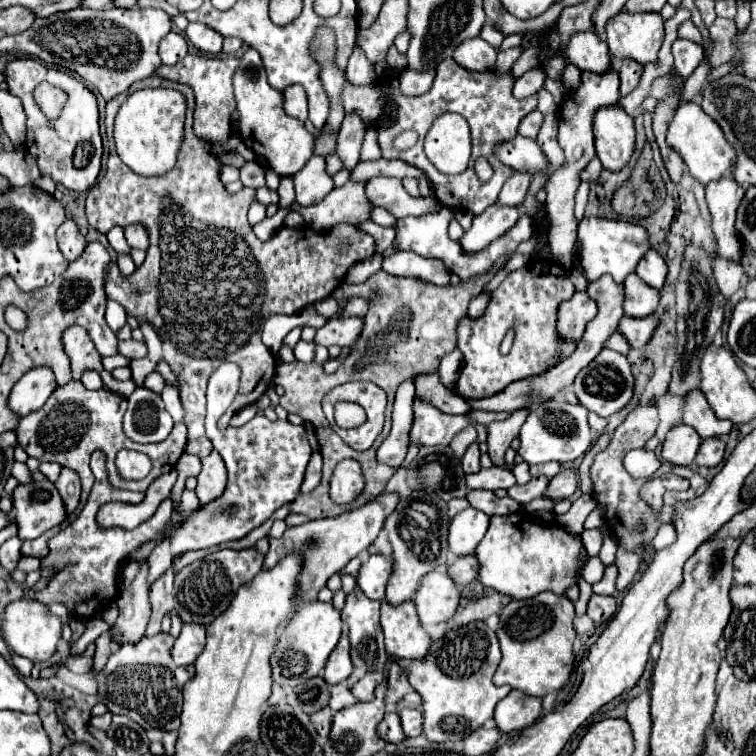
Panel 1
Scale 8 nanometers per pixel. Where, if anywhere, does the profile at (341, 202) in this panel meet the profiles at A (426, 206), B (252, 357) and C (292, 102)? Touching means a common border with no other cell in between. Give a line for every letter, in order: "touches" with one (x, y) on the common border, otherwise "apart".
A: touches (366, 194)
B: touches (341, 223)
C: apart

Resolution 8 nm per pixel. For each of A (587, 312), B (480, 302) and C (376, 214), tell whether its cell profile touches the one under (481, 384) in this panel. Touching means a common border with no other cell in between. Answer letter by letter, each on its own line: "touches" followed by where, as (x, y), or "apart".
A: touches (556, 321)
B: touches (483, 313)
C: apart

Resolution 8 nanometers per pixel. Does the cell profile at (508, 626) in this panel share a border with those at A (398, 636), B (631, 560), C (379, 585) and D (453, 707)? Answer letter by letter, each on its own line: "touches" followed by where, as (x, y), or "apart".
A: apart
B: apart
C: apart
D: touches (498, 664)

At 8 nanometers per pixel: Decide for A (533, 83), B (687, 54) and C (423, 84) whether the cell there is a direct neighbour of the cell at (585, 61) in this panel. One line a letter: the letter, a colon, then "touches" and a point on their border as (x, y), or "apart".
A: apart
B: apart
C: apart

